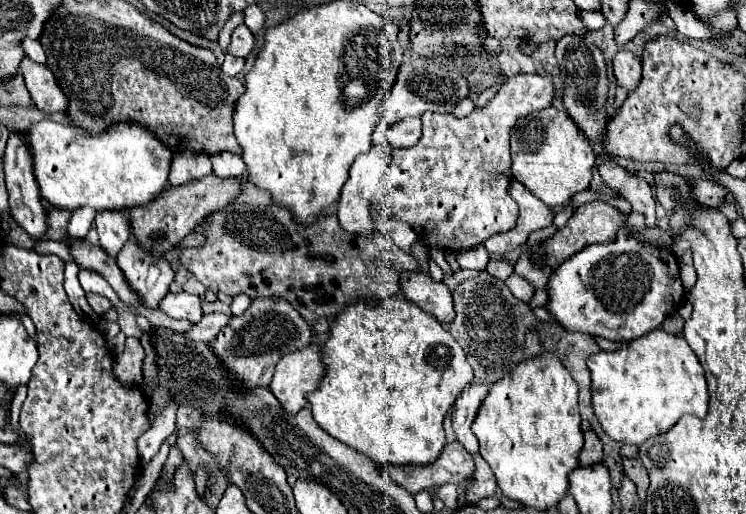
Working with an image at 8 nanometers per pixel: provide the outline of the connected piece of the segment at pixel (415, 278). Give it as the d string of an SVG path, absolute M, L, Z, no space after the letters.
M404 274L402 278L404 296L418 304L422 310L436 316L442 324L454 320L454 306L452 306L452 292L444 282L434 282L428 274Z

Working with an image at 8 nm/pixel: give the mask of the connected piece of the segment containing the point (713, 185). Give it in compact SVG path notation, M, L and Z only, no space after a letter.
M694 180L692 182L692 190L694 196L698 198L698 202L702 202L704 206L718 206L718 202L724 200L724 196L728 194L724 186L720 186L718 182L710 182L710 180Z

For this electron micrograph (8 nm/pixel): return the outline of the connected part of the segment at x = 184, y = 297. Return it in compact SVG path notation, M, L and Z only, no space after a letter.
M168 292L160 302L160 310L172 318L182 318L192 324L196 324L202 318L200 298L186 294L186 292L178 292L178 294Z

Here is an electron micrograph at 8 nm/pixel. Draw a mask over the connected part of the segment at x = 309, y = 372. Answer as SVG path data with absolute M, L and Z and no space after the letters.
M308 344L306 348L288 354L276 366L270 390L292 416L306 406L306 396L318 388L324 376L320 350L318 344Z

